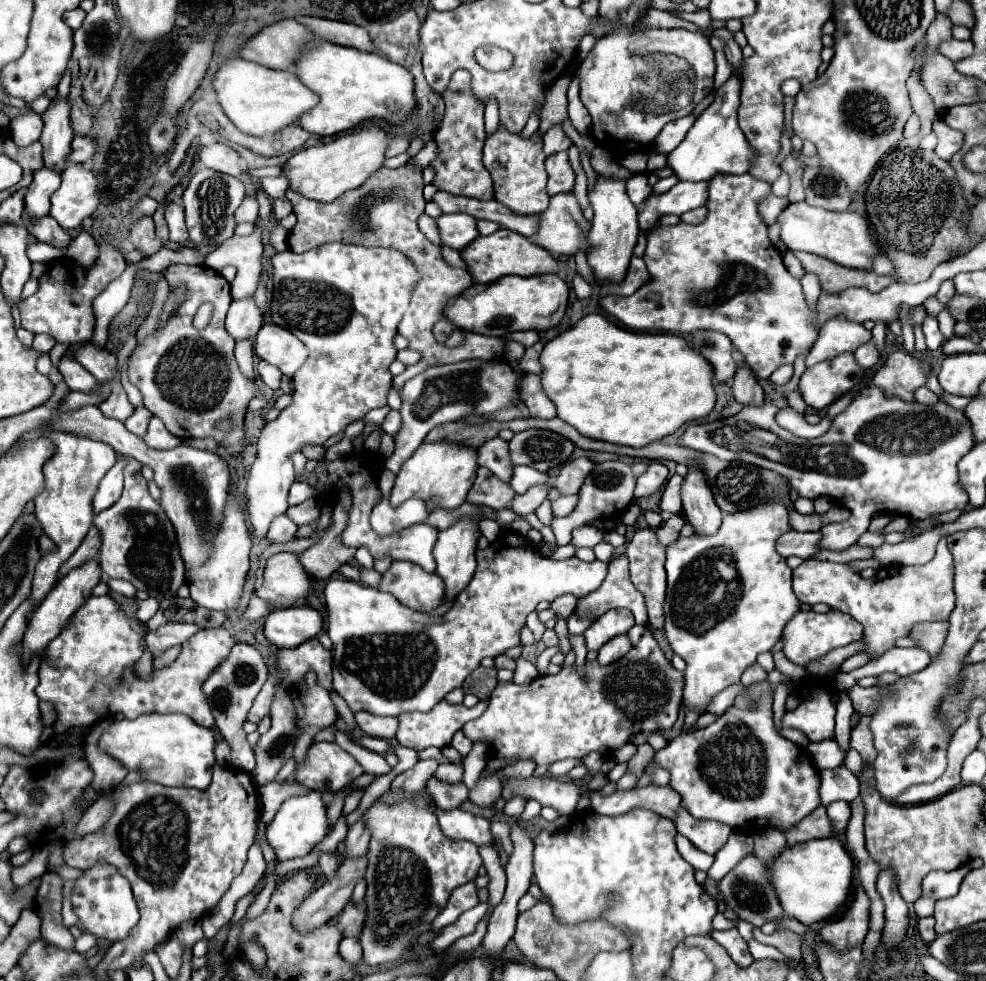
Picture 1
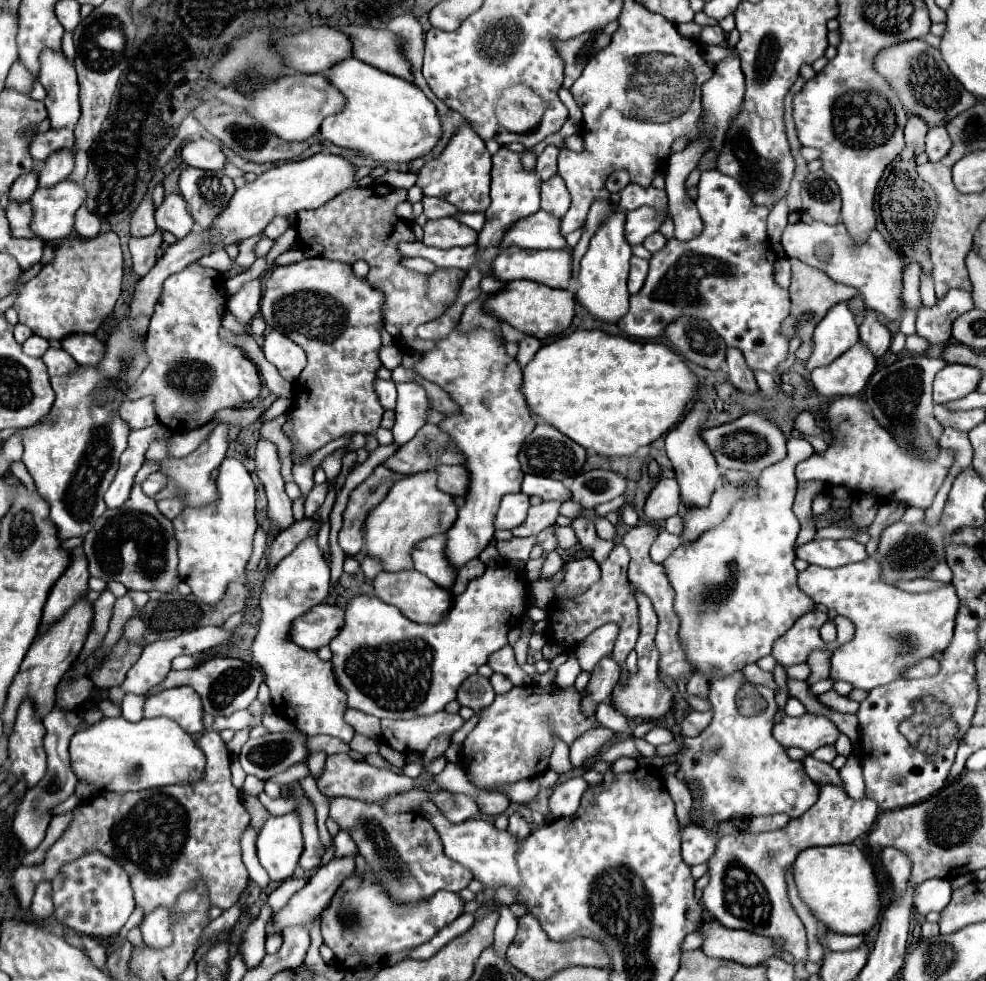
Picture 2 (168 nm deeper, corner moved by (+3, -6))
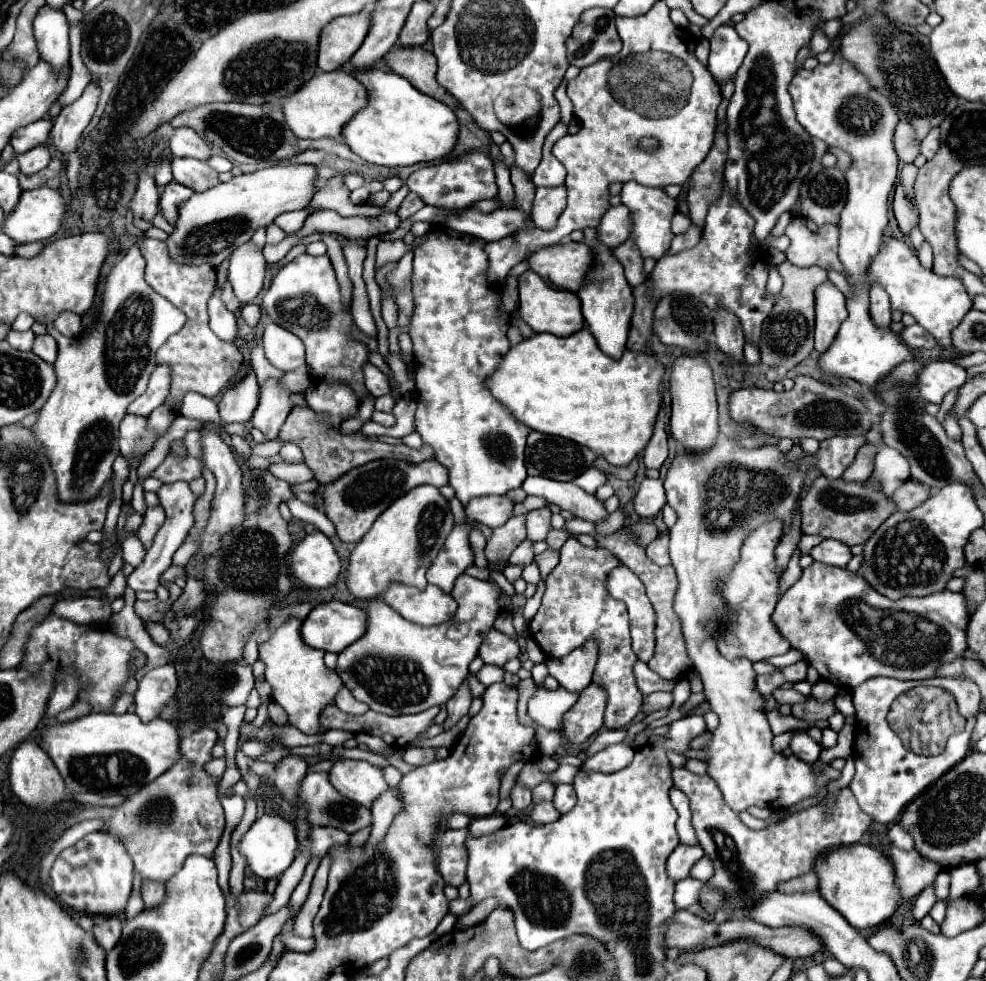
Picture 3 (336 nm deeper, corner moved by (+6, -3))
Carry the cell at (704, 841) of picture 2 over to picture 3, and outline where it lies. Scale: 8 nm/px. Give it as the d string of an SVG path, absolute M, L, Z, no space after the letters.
M680 843L672 855L668 857L668 875L674 879L674 881L680 881L680 879L686 879L688 873L690 873L690 867L704 857L704 851L700 845L684 845Z

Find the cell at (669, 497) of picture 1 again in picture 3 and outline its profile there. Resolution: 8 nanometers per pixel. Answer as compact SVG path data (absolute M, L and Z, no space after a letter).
M644 479L636 497L634 509L640 517L654 517L666 505L662 479Z

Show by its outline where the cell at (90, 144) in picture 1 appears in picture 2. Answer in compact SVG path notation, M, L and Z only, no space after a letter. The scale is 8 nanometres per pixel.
M69 128L63 130L47 130L47 132L37 132L35 138L31 140L31 156L37 162L45 162L47 156L59 148L73 148L73 132Z

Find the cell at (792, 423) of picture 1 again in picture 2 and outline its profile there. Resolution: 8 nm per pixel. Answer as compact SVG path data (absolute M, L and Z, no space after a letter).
M789 438L787 456L783 458L783 462L777 462L775 466L769 466L761 472L757 498L739 500L731 516L721 526L705 532L695 542L681 544L663 562L671 586L677 594L675 612L681 618L679 636L683 638L687 658L695 664L695 670L703 672L707 678L711 678L713 672L721 676L733 674L737 670L743 670L747 664L753 664L759 658L771 654L775 640L781 638L799 616L813 610L815 606L813 600L805 596L797 586L797 570L793 566L793 544L801 526L791 510L797 490L795 466L807 460L813 452L815 450L807 440Z

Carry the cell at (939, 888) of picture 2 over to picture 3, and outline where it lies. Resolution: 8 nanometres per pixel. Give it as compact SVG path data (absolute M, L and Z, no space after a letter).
M934 883L924 887L922 893L916 897L916 903L912 905L912 915L916 921L920 921L924 915L928 915L928 911L934 907L934 903L938 901L936 893L934 893Z

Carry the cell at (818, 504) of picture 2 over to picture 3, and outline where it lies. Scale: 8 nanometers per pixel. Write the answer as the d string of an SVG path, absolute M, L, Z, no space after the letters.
M838 435L824 439L820 441L820 449L814 459L800 457L798 471L788 471L788 467L778 463L780 451L774 445L746 449L734 441L722 441L716 443L704 459L692 459L692 455L678 453L664 479L668 505L678 515L676 525L670 529L670 559L680 581L674 597L674 611L682 619L688 655L704 683L706 701L720 717L720 725L702 751L710 753L710 759L706 761L708 775L720 787L726 805L736 813L746 811L752 805L768 807L772 811L788 809L790 805L816 795L824 783L840 777L840 773L828 765L822 775L816 775L812 765L800 761L796 755L784 757L772 749L774 735L764 715L766 699L756 689L752 661L728 661L722 657L716 649L714 635L706 631L704 621L714 615L726 615L724 599L716 587L740 557L740 543L744 541L744 535L768 519L782 519L784 531L788 531L806 465L814 463L822 474L828 475L828 479L838 479L864 443L866 439L862 435Z

